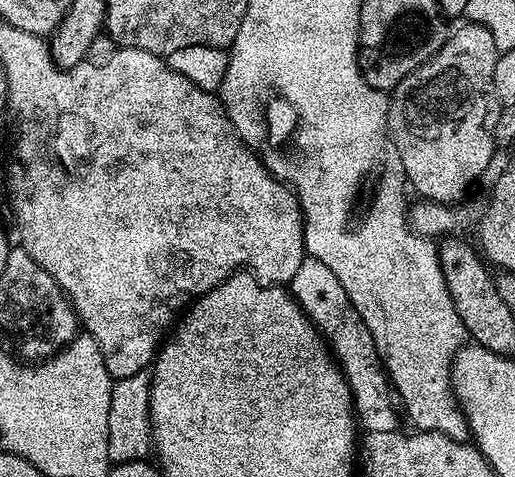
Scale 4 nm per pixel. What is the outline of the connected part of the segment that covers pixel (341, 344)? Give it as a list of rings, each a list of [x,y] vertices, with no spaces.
[[[305,255],[301,267],[288,284],[288,290],[328,343],[351,389],[353,409],[359,425],[368,432],[377,428],[382,431],[396,430],[400,423],[392,402],[392,386],[383,369],[383,359],[366,322],[354,308],[338,276],[322,260]]]

